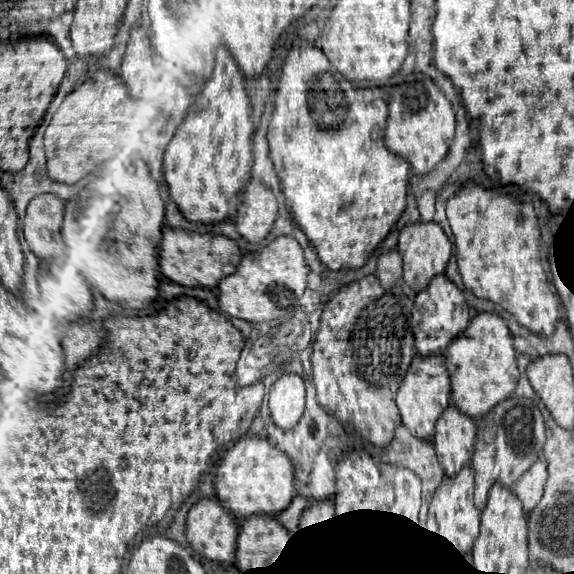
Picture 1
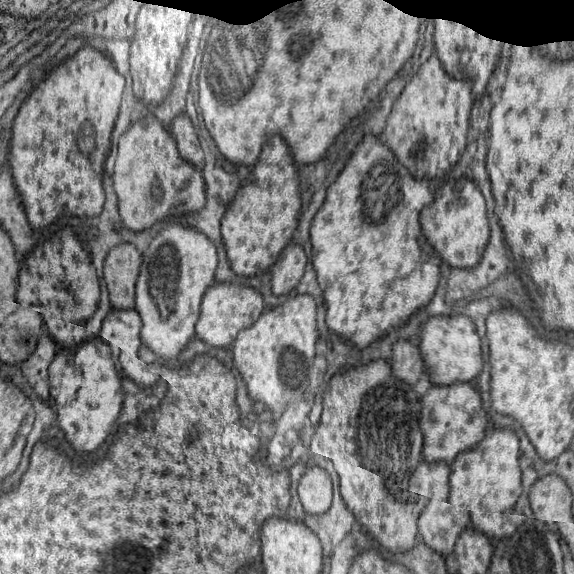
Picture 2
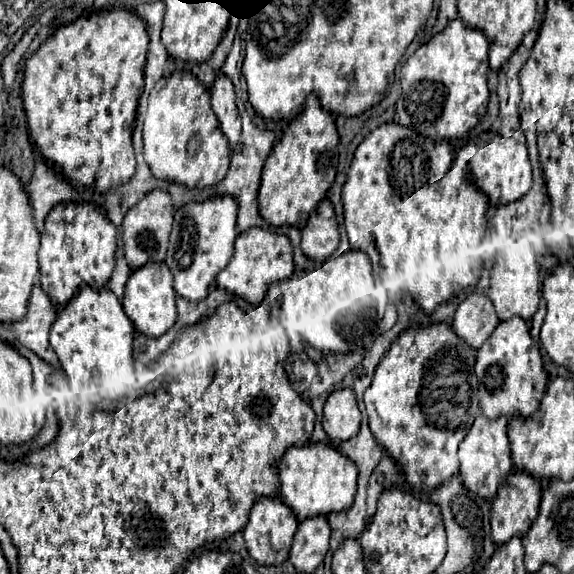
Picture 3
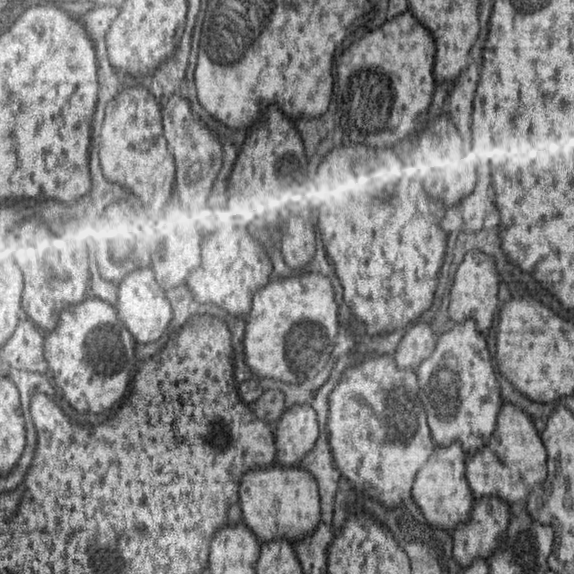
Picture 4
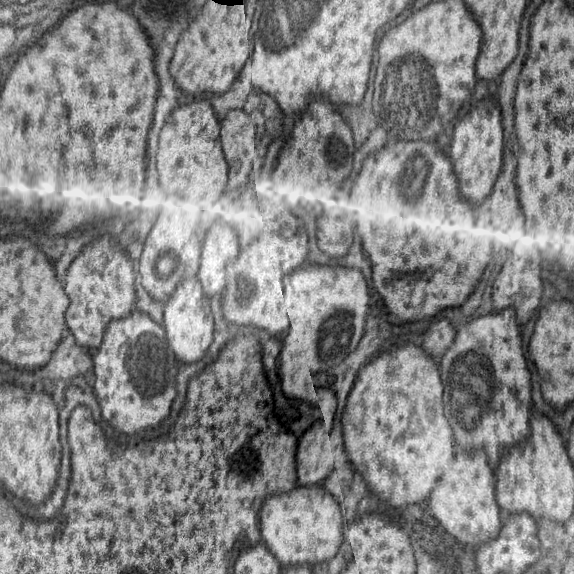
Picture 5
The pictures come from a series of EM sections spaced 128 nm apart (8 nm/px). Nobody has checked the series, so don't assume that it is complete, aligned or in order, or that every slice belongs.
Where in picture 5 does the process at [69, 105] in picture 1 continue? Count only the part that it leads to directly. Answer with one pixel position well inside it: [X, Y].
[190, 161]

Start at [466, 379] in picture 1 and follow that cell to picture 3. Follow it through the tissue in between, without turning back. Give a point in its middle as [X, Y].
[551, 447]

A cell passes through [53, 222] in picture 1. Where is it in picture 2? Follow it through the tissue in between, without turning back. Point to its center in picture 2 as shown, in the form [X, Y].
[122, 265]

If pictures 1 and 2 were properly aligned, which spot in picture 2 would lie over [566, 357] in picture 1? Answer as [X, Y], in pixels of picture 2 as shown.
[564, 474]

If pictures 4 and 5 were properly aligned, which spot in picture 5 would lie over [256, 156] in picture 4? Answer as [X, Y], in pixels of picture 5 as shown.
[298, 138]

